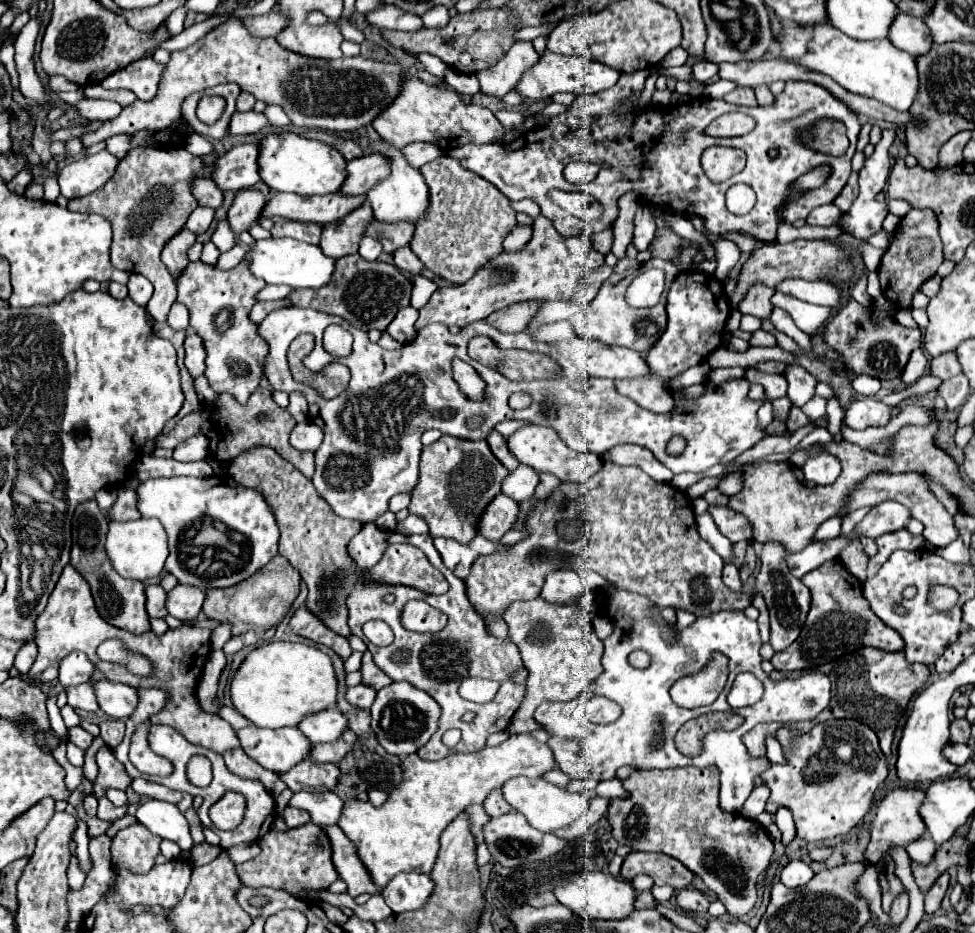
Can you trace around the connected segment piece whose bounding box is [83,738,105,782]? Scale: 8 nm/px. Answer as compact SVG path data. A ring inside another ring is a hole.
M95 738L93 744L85 750L85 764L83 764L83 776L89 780L89 782L95 782L97 778L97 764L95 764L95 754L97 750L103 746L105 742L101 738Z

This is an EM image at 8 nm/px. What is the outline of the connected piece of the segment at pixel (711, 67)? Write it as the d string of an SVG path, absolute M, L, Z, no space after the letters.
M701 60L701 62L695 62L695 66L693 66L693 78L699 82L707 82L715 74L717 74L717 64L713 64L713 62Z

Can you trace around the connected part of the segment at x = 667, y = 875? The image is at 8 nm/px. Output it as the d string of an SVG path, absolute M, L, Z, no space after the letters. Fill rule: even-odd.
M631 852L621 866L621 876L631 882L637 874L649 874L657 886L669 884L677 890L693 882L693 872L689 872L689 868L685 868L679 860L665 854Z

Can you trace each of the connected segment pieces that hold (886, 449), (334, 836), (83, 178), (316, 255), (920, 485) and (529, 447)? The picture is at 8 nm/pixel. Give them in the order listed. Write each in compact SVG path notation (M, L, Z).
M907 406L899 416L893 416L884 427L869 426L865 430L849 430L843 428L843 438L873 452L879 456L889 456L893 448L893 437L911 418L927 418L927 410L923 406Z
M321 826L321 830L331 842L333 864L339 872L339 878L347 882L349 896L357 898L359 894L381 894L381 888L373 886L373 882L369 880L369 874L365 872L365 866L361 864L357 850L349 842L349 838L337 826Z
M103 150L99 154L81 156L79 160L65 164L59 172L61 194L71 200L79 198L81 194L85 196L89 192L95 192L113 176L117 162L119 160L113 154Z
M267 238L255 240L245 248L247 254L243 262L249 264L253 276L265 280L267 284L287 284L291 288L321 288L331 280L335 260L327 258L321 248L313 244L303 244L293 238Z
M869 474L869 476L865 476L847 494L847 500L845 500L843 508L841 508L841 516L849 514L849 512L853 512L857 508L863 508L863 506L875 506L875 504L879 504L883 500L895 500L895 502L899 502L903 506L909 506L913 516L925 526L922 535L931 544L947 546L949 542L959 538L957 528L953 524L953 516L947 514L943 504L927 490L927 486L925 486L925 482L921 480L919 474Z
M523 426L519 428L515 434L511 434L507 438L507 446L509 452L521 462L531 466L537 472L549 472L555 474L559 480L565 482L585 482L587 478L591 478L593 474L597 474L603 466L603 458L597 454L581 454L571 450L553 428L545 428L545 426Z

